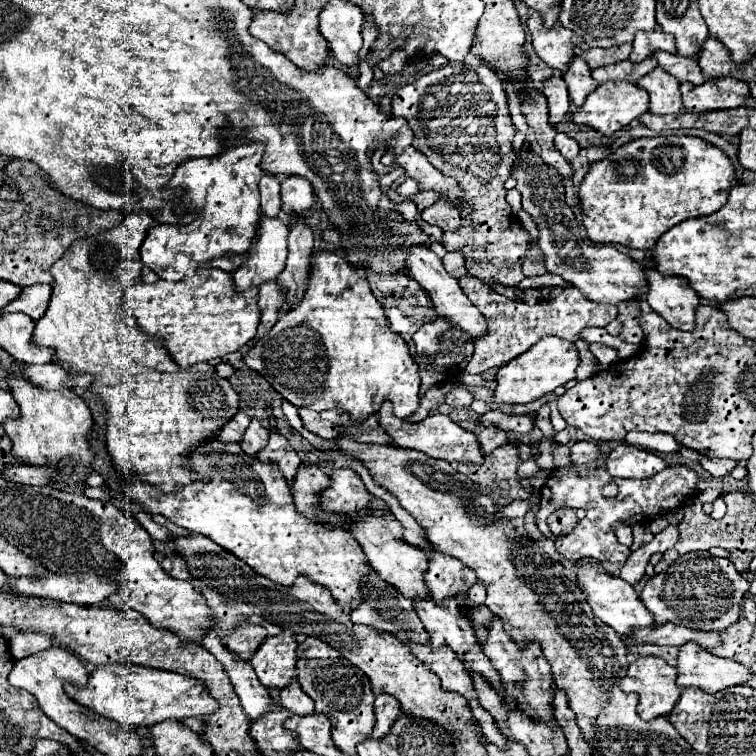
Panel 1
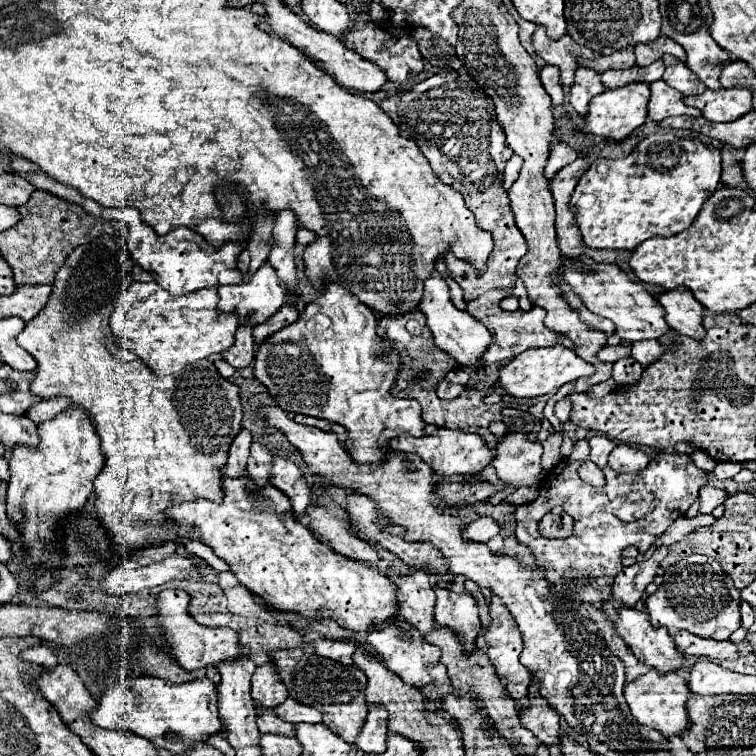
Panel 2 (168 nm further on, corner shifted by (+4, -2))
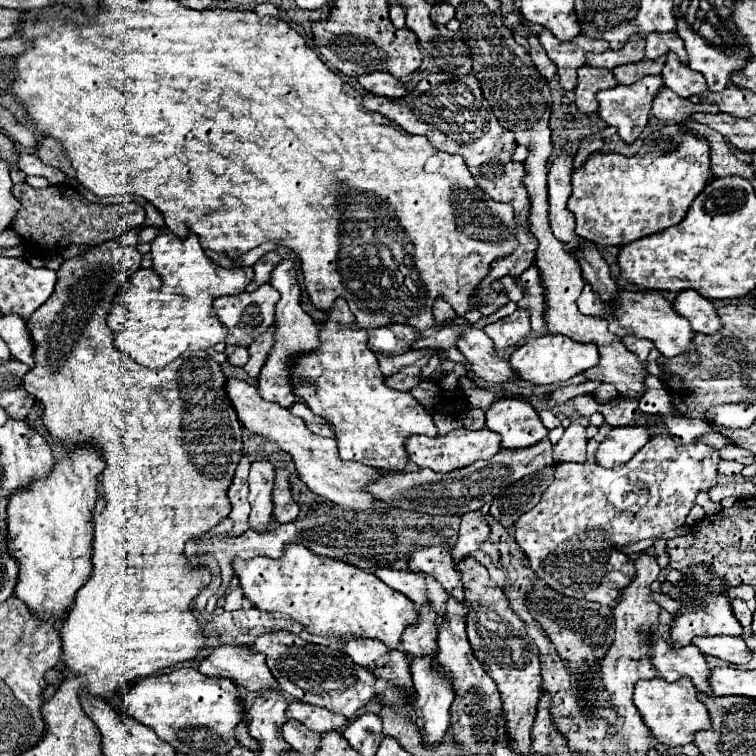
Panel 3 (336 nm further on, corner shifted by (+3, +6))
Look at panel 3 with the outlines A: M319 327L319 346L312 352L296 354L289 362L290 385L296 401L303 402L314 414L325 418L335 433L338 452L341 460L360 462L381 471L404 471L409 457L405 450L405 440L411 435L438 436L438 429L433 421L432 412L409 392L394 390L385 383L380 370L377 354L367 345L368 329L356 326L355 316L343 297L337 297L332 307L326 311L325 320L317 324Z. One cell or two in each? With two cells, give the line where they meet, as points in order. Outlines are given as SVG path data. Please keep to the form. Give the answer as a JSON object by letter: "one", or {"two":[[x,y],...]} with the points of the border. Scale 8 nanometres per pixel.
{"A":"one"}

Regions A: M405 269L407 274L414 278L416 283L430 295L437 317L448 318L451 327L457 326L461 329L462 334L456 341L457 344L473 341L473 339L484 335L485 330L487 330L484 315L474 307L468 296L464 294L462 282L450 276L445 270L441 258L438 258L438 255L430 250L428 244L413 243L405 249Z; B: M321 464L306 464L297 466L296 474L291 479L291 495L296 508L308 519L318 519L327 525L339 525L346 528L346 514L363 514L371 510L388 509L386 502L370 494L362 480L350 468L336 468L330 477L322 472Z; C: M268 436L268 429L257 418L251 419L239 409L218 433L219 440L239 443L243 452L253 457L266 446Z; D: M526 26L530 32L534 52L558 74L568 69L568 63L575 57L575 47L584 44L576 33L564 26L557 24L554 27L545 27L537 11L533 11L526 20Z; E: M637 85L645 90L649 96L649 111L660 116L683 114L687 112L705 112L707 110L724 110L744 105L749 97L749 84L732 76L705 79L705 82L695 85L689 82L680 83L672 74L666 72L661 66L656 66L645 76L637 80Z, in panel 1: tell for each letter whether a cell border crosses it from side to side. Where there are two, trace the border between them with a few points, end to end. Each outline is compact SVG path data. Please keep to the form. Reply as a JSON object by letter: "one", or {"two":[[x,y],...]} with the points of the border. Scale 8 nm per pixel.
{"A":"one","B":{"two":[[329,477],[328,484],[318,493],[318,505],[324,511],[345,515]]},"C":{"two":[[251,419],[245,427],[239,443]]},"D":"one","E":{"two":[[680,83],[678,89],[685,110]]}}

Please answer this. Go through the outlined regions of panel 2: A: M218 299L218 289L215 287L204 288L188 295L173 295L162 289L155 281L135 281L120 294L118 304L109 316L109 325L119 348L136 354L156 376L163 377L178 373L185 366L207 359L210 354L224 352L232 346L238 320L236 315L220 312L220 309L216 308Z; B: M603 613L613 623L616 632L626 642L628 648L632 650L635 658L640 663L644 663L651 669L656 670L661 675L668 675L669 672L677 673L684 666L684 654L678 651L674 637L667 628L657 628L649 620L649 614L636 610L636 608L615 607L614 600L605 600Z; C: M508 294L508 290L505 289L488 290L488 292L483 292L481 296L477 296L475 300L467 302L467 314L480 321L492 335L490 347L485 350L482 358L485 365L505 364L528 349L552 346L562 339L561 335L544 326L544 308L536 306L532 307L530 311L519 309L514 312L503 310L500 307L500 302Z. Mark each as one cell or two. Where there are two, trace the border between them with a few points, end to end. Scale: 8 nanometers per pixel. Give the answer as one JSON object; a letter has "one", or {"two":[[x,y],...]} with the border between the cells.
{"A":"one","B":"one","C":"one"}

